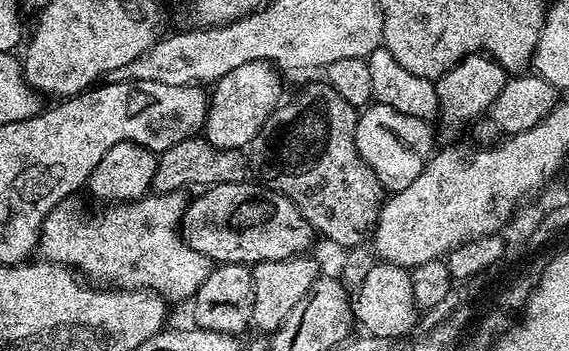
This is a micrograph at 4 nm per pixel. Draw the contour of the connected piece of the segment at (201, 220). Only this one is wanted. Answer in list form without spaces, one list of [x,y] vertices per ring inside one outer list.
[[[257,181],[215,183],[203,195],[191,198],[182,214],[182,240],[196,253],[210,259],[211,264],[244,263],[253,265],[268,261],[284,261],[309,252],[316,240],[312,224],[288,197],[263,187]]]

